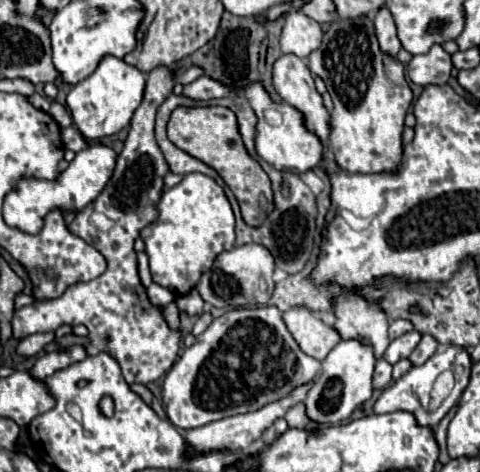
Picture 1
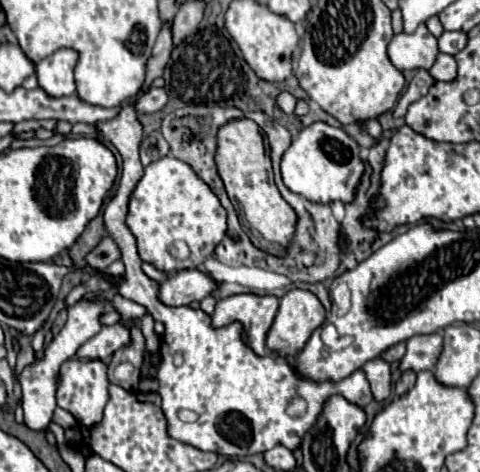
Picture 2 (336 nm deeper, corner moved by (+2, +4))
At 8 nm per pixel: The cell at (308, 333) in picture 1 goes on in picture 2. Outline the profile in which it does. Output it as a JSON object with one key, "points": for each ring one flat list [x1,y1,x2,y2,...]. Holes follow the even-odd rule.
{"points":[[290,289,280,299,280,309,268,331,268,349,278,355,296,355,312,331,324,323,324,307,318,297,306,289]]}

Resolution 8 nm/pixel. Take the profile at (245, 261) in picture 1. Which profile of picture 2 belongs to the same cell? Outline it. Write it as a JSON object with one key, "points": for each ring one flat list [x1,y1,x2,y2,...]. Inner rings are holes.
{"points":[[184,269,160,283,160,299,166,305,190,305,210,295,218,283,200,269]]}

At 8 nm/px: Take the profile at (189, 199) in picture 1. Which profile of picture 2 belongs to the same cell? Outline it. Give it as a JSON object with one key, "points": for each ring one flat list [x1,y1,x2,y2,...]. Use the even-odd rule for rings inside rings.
{"points":[[170,155,144,167,144,177,136,185,128,205,126,225,136,237,140,259,166,275,204,263,226,237,228,227,226,209,212,189,192,171,192,167,188,167,188,163],[176,241,188,245,190,255,186,259,176,259,172,255]]}

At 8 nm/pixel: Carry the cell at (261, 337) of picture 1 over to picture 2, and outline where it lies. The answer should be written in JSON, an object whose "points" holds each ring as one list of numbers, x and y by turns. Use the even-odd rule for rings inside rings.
{"points":[[232,295,220,299,216,303,216,311,212,313,212,327,224,327,234,321,242,323,246,333,246,345,260,357,268,355,266,335,274,323,278,313,278,299,274,295]]}

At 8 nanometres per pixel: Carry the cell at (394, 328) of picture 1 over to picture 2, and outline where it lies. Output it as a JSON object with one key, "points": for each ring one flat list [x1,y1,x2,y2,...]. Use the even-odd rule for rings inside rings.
{"points":[[396,343,396,345,392,345,388,351,384,351,382,359,388,361,388,363,392,363,392,361,396,361,396,359,402,359,404,351,406,351,406,343]]}

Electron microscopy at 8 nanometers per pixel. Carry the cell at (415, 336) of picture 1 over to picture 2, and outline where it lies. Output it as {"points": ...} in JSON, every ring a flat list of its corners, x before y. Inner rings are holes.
{"points":[[414,335,406,341,406,355,400,361,400,371,412,369,416,373,434,369,434,363,442,349,442,335]]}

